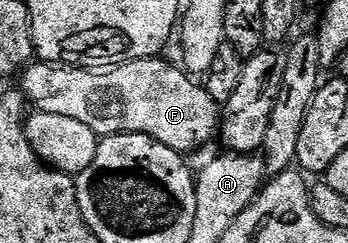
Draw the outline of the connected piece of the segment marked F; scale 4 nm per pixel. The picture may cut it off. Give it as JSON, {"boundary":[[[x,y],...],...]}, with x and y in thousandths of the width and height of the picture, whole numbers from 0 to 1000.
{"boundary":[[[457,230],[422,235],[420,243],[397,243],[394,251],[365,251],[356,267],[330,272],[328,292],[279,292],[270,284],[227,284],[210,267],[167,267],[147,251],[106,247],[101,259],[83,263],[78,280],[66,288],[63,313],[52,333],[52,362],[60,383],[69,387],[72,407],[80,416],[83,436],[101,461],[141,465],[144,473],[178,473],[198,490],[218,490],[233,506],[267,531],[267,539],[290,568],[319,564],[328,547],[417,547],[422,564],[443,568],[454,588],[466,588],[477,605],[489,605],[503,630],[520,638],[540,638],[549,613],[575,613],[595,588],[606,564],[624,560],[632,502],[638,494],[635,436],[621,428],[618,407],[598,387],[595,362],[583,346],[575,350],[572,329],[555,325],[514,263],[491,267],[483,251],[460,251]]]}

